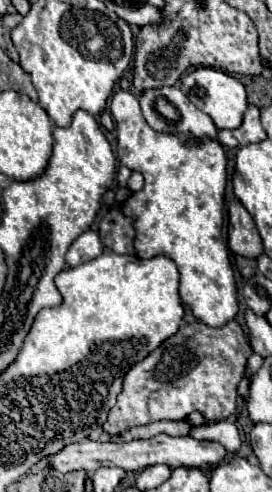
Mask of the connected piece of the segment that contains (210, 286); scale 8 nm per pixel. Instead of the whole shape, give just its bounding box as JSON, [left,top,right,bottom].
[110,90,238,326]

